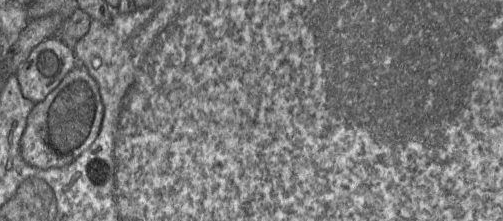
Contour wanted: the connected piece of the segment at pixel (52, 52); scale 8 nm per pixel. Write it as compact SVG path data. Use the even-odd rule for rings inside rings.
M58 37L44 40L16 72L23 97L33 103L43 101L76 64L74 50Z

